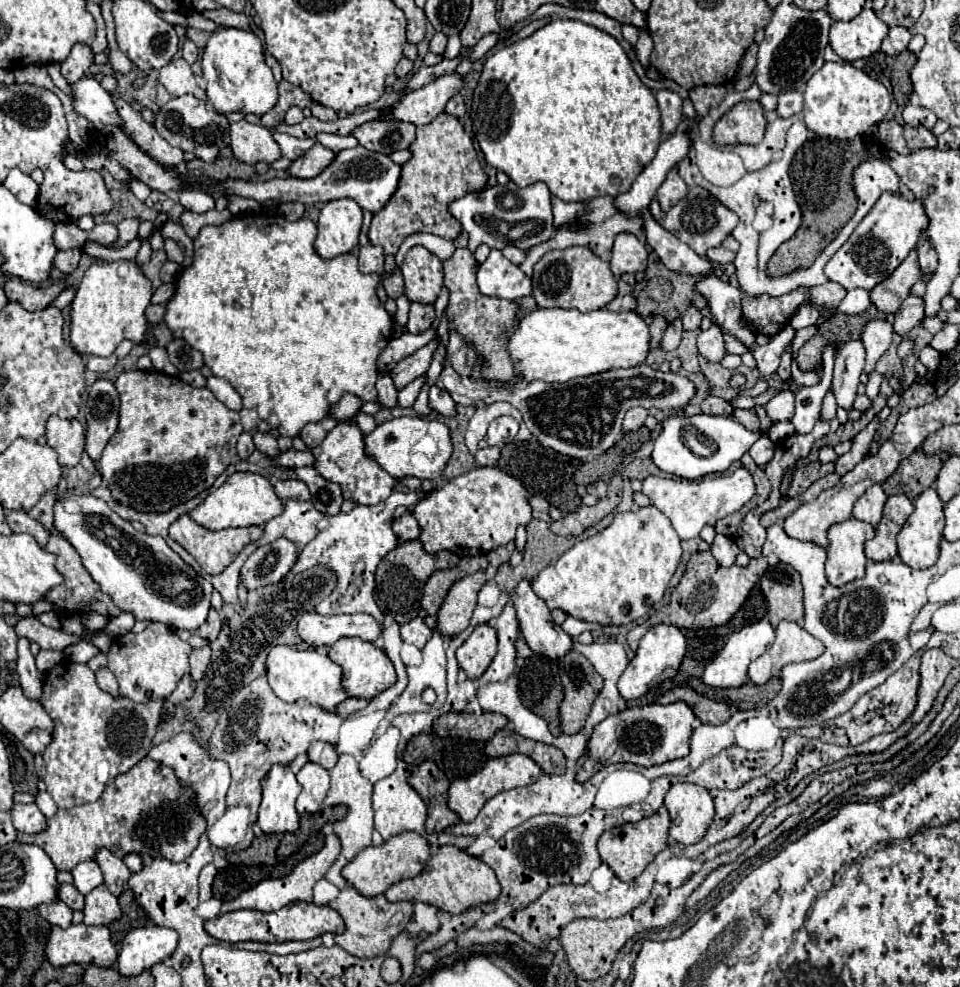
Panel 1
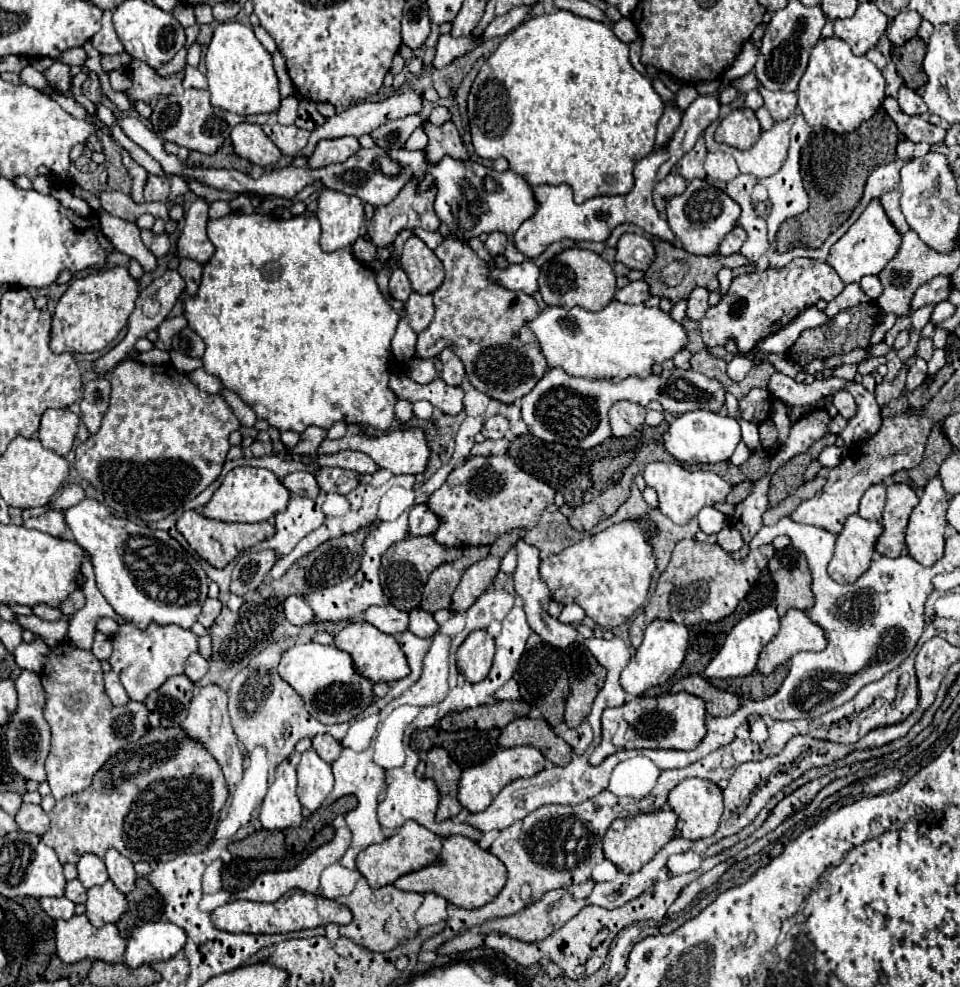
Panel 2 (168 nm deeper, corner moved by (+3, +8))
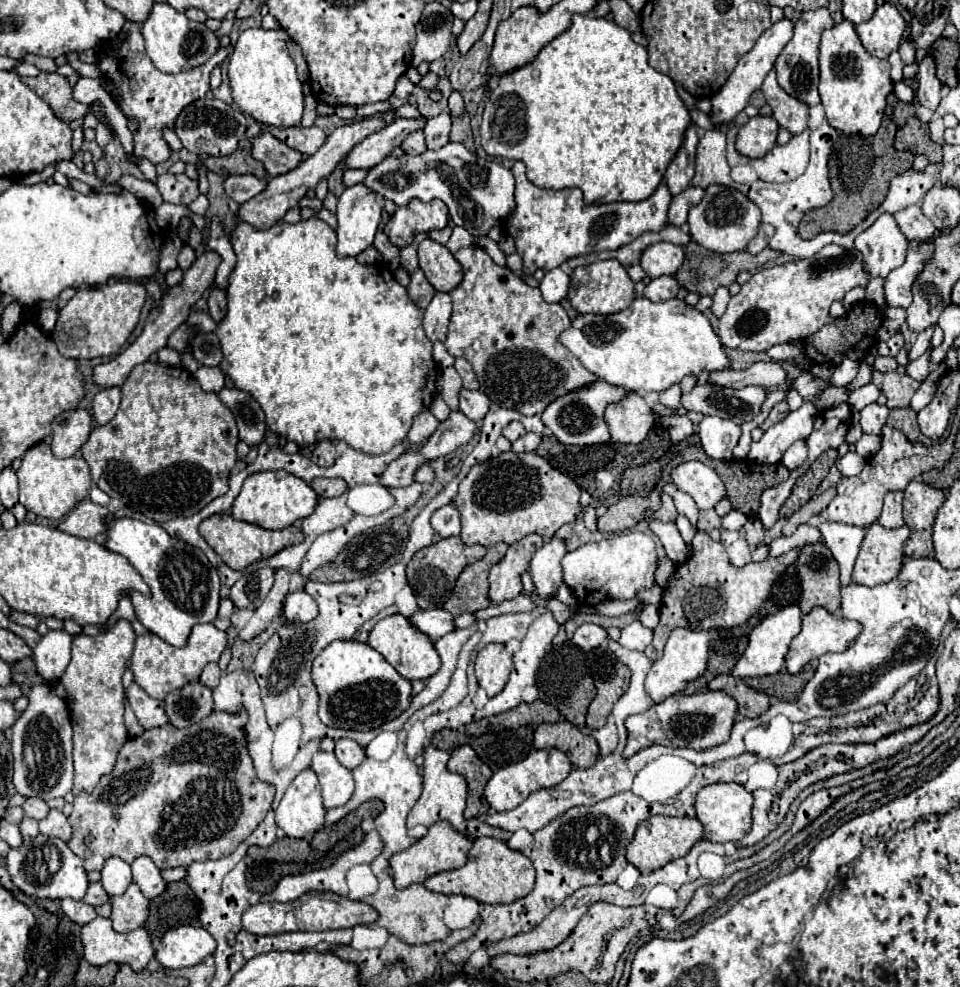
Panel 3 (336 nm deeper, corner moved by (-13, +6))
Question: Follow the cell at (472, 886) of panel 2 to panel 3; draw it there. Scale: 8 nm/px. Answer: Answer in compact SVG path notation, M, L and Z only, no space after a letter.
M476 838L470 852L468 852L468 862L462 868L448 870L434 874L422 882L424 888L430 892L440 892L440 894L462 894L470 896L482 904L512 904L520 898L524 898L532 886L534 886L534 866L532 862L522 854L506 846L502 840L494 838Z

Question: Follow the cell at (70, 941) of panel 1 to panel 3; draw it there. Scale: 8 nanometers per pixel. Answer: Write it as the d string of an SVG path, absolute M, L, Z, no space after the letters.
M96 916L92 922L88 922L80 928L80 940L84 946L84 958L92 966L104 966L108 962L116 962L116 964L128 964L128 966L132 966L132 970L144 970L154 954L152 940L144 928L136 928L132 932L118 934L112 930L110 918L102 918L102 916Z

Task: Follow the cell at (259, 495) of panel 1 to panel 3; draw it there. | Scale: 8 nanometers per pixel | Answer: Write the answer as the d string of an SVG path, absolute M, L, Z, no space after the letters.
M286 470L256 472L244 480L244 486L232 504L232 516L236 520L250 522L266 530L280 530L312 514L312 510L316 508L316 502L318 502L318 496L310 488L310 484L296 478L294 474L288 474Z

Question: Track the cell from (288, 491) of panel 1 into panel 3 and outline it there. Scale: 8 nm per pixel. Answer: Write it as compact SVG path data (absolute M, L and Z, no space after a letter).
M314 478L310 482L310 486L314 488L314 492L320 496L320 498L332 498L332 496L340 496L348 490L346 482L340 480L340 478Z

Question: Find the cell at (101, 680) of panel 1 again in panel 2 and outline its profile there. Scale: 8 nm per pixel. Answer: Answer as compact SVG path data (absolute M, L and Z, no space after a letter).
M108 672L104 676L104 680L106 680L106 694L110 696L114 706L124 706L124 704L130 702L130 696L126 694L124 686L120 684L120 678L118 678L116 672Z

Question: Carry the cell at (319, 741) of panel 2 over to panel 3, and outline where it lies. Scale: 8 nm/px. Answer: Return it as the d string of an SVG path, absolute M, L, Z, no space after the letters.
M340 738L336 740L336 748L334 748L334 754L336 758L340 760L342 766L346 766L348 770L356 768L360 762L364 762L366 754L364 754L364 748L358 746L354 740L350 738Z

